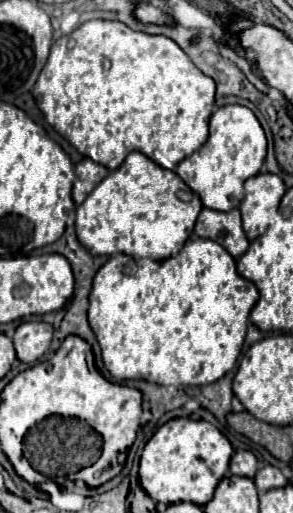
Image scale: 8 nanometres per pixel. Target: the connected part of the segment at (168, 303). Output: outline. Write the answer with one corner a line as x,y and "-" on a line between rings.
188,240
178,256
164,262
112,256
94,276
88,320
102,348
108,372
118,380
148,380
172,386
204,386
230,372
246,338
258,290
236,272
236,260
214,240

